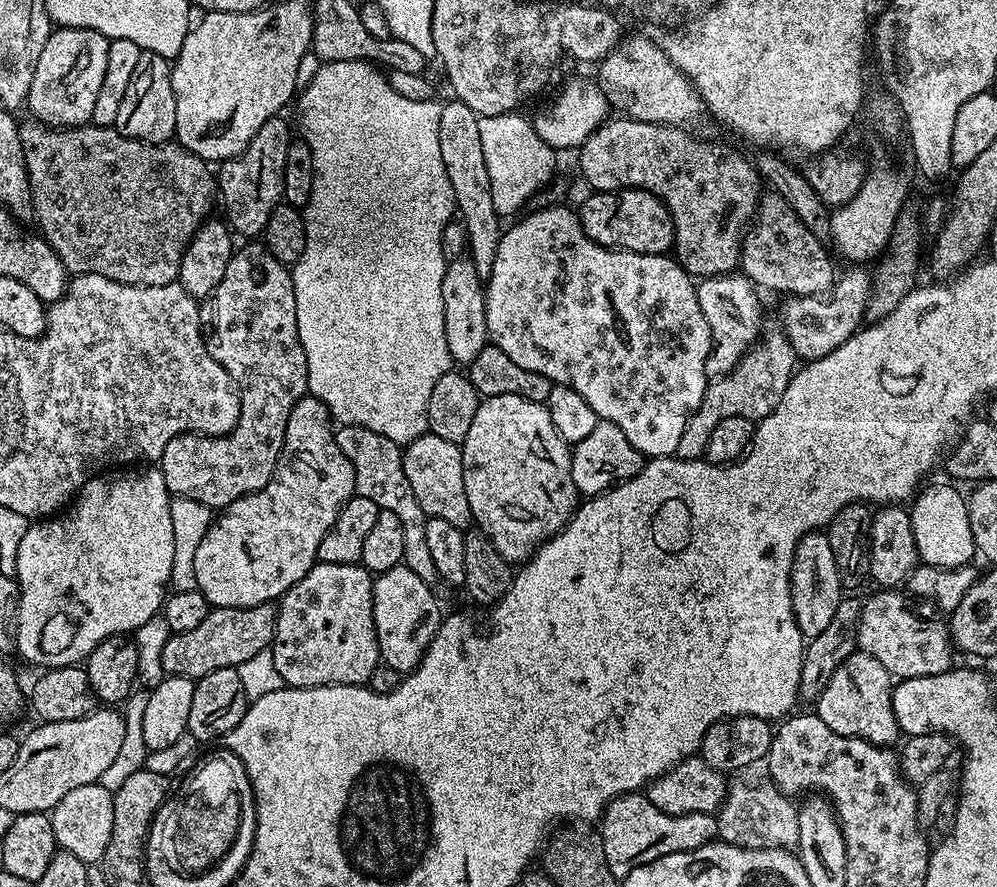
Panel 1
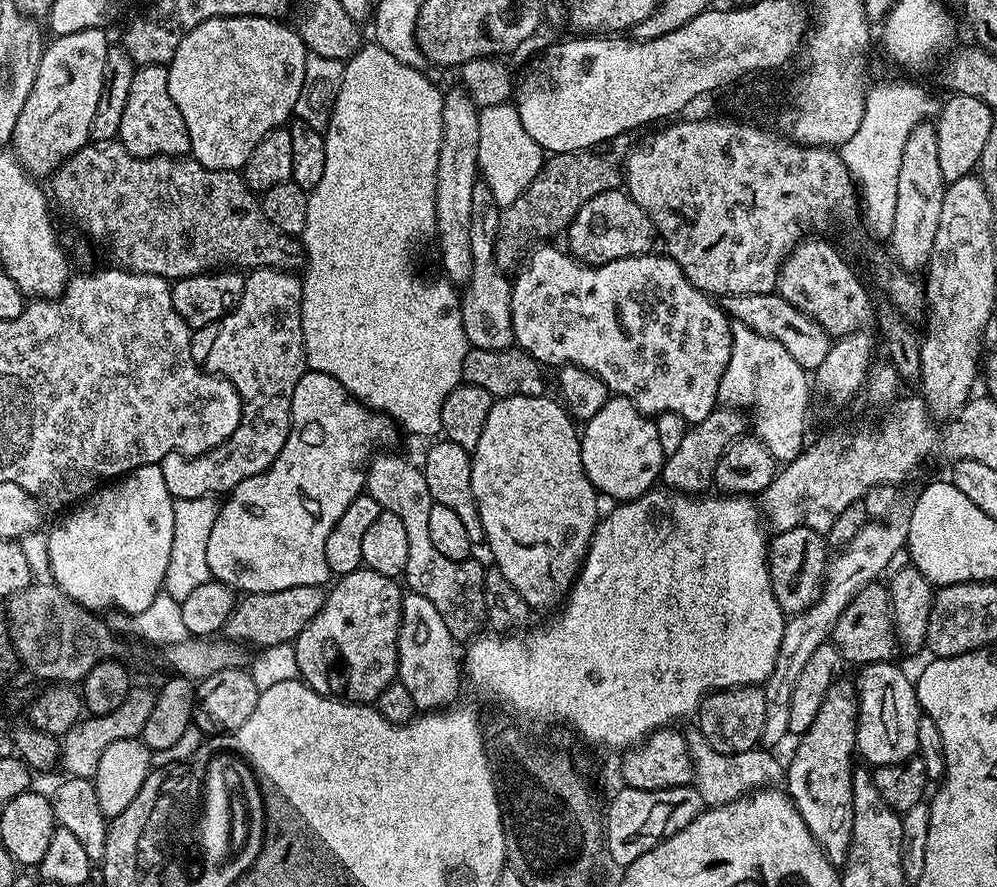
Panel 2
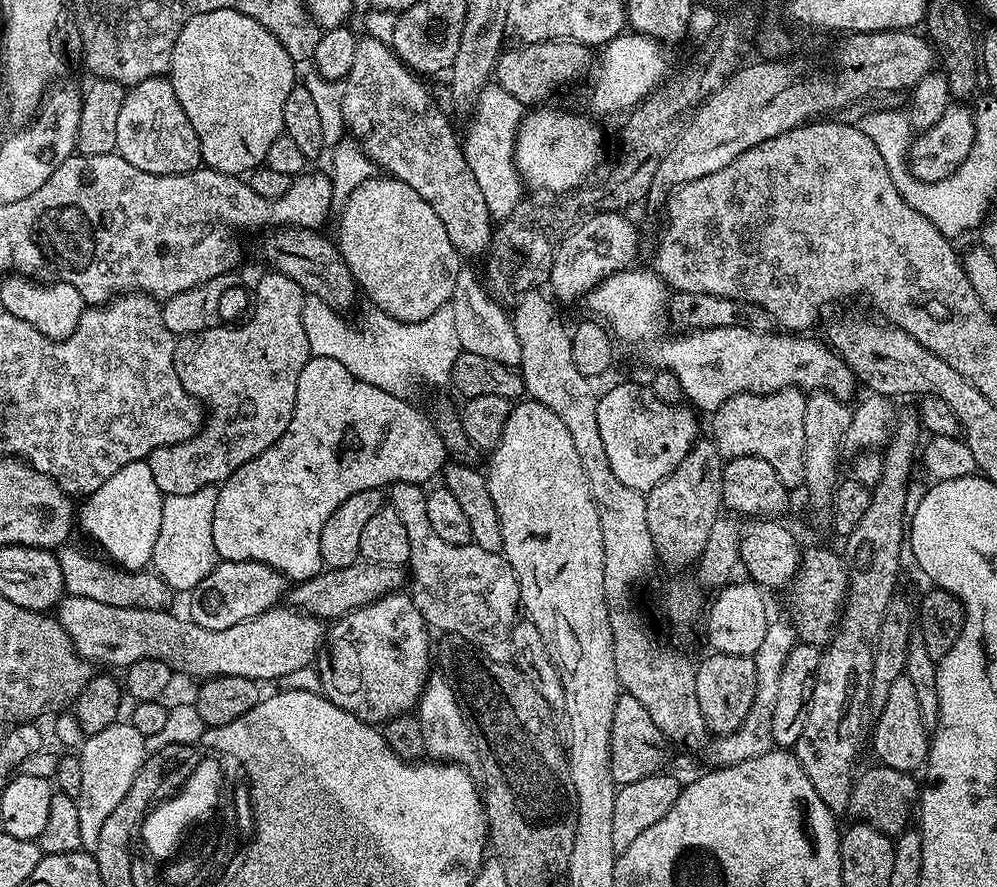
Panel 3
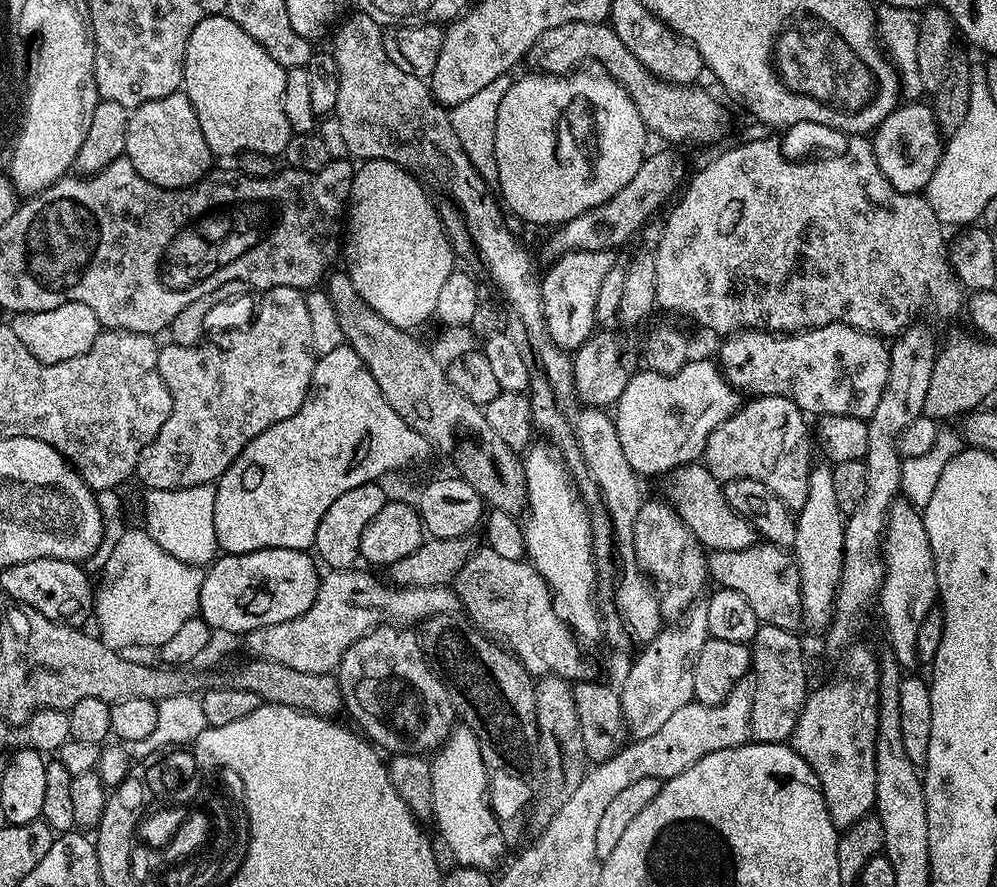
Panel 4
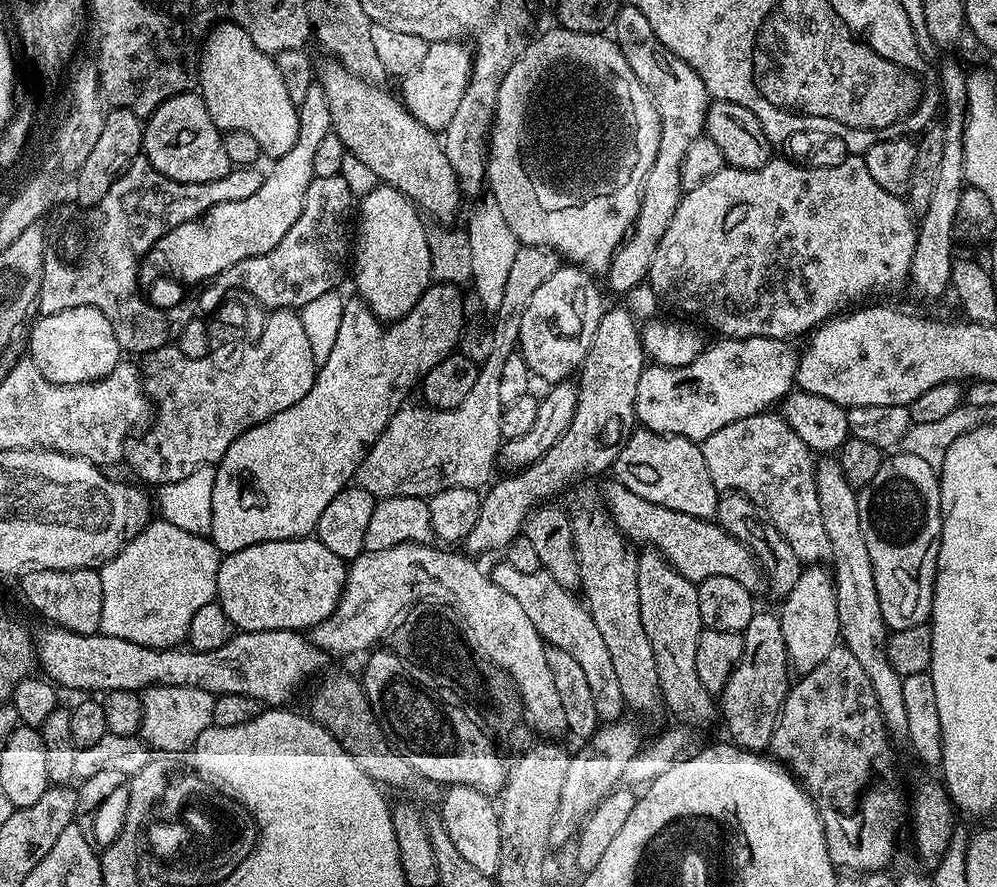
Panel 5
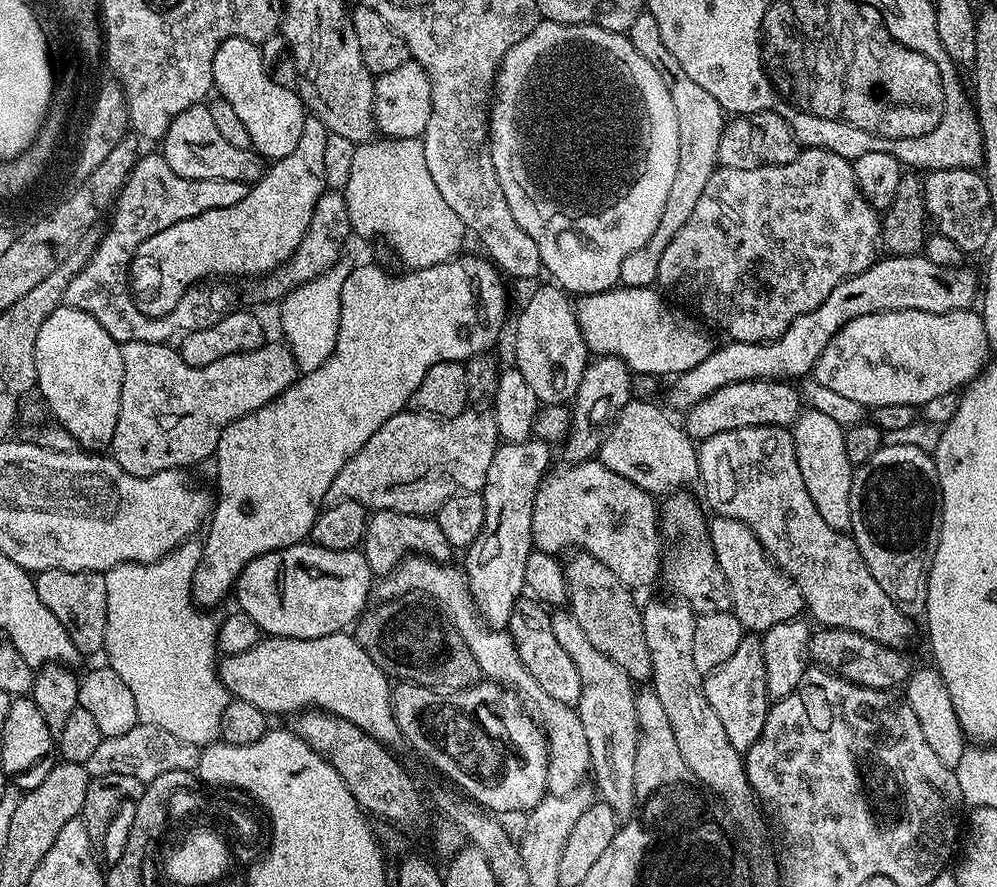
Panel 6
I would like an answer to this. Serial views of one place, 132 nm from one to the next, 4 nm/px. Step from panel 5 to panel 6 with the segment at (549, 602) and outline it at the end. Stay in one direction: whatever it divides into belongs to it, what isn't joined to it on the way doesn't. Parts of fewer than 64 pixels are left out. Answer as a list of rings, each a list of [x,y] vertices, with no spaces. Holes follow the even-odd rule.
[[[553,611],[551,618],[554,638],[558,638],[562,650],[570,654],[578,670],[578,682],[582,682],[578,711],[582,718],[582,730],[586,730],[586,740],[590,742],[591,775],[594,780],[596,776],[595,791],[599,799],[610,805],[621,817],[631,817],[638,804],[634,782],[635,752],[640,732],[636,709],[637,689],[622,666],[610,662],[610,658],[606,658],[602,650],[596,649],[590,638],[586,638],[586,630],[578,626],[571,611]]]

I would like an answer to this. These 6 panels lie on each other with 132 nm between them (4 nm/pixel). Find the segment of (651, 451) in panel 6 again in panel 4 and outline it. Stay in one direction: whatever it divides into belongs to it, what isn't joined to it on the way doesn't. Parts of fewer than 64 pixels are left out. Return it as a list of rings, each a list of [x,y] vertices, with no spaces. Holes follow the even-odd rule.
[[[703,463],[684,464],[681,468],[675,468],[667,473],[664,482],[663,495],[668,503],[682,518],[682,522],[686,522],[694,538],[698,538],[698,542],[704,545],[709,553],[746,550],[757,543],[758,537],[752,529],[752,524],[744,516],[736,515],[736,511],[726,502],[721,481],[716,480]]]

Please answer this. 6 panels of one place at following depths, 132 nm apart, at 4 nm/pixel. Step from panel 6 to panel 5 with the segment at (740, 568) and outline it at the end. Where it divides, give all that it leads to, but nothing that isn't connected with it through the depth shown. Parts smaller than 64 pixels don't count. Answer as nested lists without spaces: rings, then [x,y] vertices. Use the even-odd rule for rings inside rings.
[[[726,492],[717,499],[715,523],[720,525],[726,534],[738,538],[754,554],[754,558],[760,564],[763,579],[772,587],[772,592],[777,598],[783,598],[794,590],[794,585],[798,583],[798,578],[802,571],[802,565],[798,554],[794,554],[794,549],[782,534],[767,520],[764,513],[756,507],[754,501],[746,498],[740,492]]]

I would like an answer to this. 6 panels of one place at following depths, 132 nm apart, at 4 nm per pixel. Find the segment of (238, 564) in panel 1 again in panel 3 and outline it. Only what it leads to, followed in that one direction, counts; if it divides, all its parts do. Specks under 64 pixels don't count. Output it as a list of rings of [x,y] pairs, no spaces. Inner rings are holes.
[[[312,356],[306,362],[302,374],[298,374],[298,394],[294,402],[294,414],[290,426],[286,426],[286,434],[274,442],[258,458],[246,462],[230,478],[219,485],[218,502],[214,506],[214,550],[220,560],[233,560],[234,562],[262,562],[274,570],[278,570],[289,581],[299,582],[308,580],[311,576],[316,576],[322,570],[320,559],[320,543],[322,542],[322,526],[326,526],[326,518],[350,498],[350,494],[358,494],[358,490],[370,490],[378,488],[387,489],[394,484],[419,484],[427,485],[427,480],[432,480],[441,475],[449,459],[448,451],[444,445],[444,439],[440,437],[440,431],[436,428],[435,419],[431,415],[419,412],[416,408],[411,408],[407,399],[399,396],[391,396],[386,390],[378,386],[370,386],[370,382],[362,382],[342,366],[342,362],[334,362],[334,358],[322,358]]]

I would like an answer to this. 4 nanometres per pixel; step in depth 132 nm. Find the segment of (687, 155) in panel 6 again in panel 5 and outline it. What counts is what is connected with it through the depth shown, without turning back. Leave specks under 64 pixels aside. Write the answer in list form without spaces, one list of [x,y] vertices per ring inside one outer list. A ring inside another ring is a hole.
[[[630,2],[625,3],[616,15],[614,39],[626,62],[630,62],[630,70],[634,70],[660,114],[660,153],[644,183],[640,214],[620,251],[613,256],[612,265],[606,273],[609,286],[620,294],[626,294],[647,281],[650,266],[654,266],[654,254],[658,254],[658,245],[678,210],[680,197],[685,193],[682,170],[684,155],[694,140],[705,135],[710,97],[702,78],[690,65],[682,62],[674,50],[666,50],[666,46],[658,42],[658,34],[654,34],[646,14],[642,14],[642,10]]]

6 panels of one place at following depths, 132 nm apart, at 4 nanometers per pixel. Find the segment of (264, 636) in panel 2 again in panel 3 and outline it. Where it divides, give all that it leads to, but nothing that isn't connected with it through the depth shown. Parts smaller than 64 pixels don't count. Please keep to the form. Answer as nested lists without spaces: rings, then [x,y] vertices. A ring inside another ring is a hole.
[[[356,560],[350,566],[324,568],[316,576],[299,581],[287,593],[286,600],[291,607],[316,616],[320,620],[335,622],[348,612],[374,602],[391,592],[401,591],[406,584],[406,572],[401,566],[382,566],[378,562]]]

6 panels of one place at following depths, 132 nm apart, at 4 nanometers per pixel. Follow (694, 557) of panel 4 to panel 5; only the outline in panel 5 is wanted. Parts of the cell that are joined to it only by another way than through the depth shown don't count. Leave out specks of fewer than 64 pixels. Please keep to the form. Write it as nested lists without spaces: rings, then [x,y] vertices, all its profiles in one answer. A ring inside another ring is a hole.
[[[655,550],[641,551],[636,565],[638,610],[642,610],[642,626],[646,630],[646,638],[650,638],[650,650],[654,650],[663,707],[668,707],[684,726],[717,719],[717,701],[713,693],[702,686],[698,678],[698,666],[694,662],[698,654],[698,638],[705,629],[698,614],[697,585],[682,578],[682,574],[678,574],[678,570],[674,570],[674,566],[670,566]]]

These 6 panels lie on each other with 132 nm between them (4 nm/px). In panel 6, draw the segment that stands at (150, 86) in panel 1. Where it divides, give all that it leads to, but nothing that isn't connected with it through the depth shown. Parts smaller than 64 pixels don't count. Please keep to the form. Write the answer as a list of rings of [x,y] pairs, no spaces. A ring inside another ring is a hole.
[[[204,104],[182,110],[182,114],[170,122],[170,130],[166,130],[162,141],[162,154],[166,162],[170,162],[170,170],[182,178],[227,178],[229,182],[251,186],[261,180],[266,171],[266,161],[259,152],[233,146],[222,138],[221,132],[214,130],[214,118],[210,118],[210,110]]]

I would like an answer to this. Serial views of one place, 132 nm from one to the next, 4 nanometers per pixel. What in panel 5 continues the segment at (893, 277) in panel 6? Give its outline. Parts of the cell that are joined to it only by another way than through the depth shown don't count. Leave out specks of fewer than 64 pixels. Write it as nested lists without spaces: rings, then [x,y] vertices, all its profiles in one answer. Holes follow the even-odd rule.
[[[761,336],[741,340],[720,338],[717,341],[717,344],[709,343],[703,354],[686,366],[645,367],[642,378],[638,378],[636,399],[636,419],[643,427],[663,436],[681,436],[687,440],[703,442],[710,438],[710,434],[722,430],[722,426],[730,426],[730,422],[757,416],[760,412],[771,409],[771,404],[779,405],[793,391],[796,371],[800,365],[800,352],[795,348],[795,343]]]

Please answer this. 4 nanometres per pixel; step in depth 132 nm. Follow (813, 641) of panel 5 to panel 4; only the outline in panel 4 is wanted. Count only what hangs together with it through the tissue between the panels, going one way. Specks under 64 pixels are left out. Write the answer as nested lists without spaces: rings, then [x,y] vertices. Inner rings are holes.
[[[827,463],[815,465],[810,474],[810,490],[806,490],[806,506],[795,513],[796,533],[791,551],[800,571],[802,590],[802,624],[806,629],[823,633],[832,620],[836,607],[836,588],[842,578],[844,561],[844,525],[846,514],[838,506],[834,495],[834,474]]]

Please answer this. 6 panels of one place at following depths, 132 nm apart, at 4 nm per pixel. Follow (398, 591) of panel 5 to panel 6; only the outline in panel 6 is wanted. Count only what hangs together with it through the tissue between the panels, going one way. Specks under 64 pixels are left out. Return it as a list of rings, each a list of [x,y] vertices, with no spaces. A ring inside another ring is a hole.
[[[409,554],[390,574],[379,577],[374,588],[375,599],[383,602],[411,592],[418,592],[421,596],[431,596],[462,634],[466,646],[470,646],[470,654],[474,654],[478,662],[481,677],[511,688],[517,696],[530,705],[548,741],[548,792],[554,796],[570,794],[587,781],[584,779],[589,779],[592,771],[590,742],[586,740],[586,730],[582,730],[579,711],[575,707],[554,702],[554,698],[550,698],[550,694],[546,694],[546,690],[538,686],[534,674],[526,670],[507,631],[489,628],[482,623],[482,617],[476,611],[476,604],[468,589],[468,579],[464,577],[459,567],[451,568],[452,566],[448,562],[431,560],[429,556]]]

